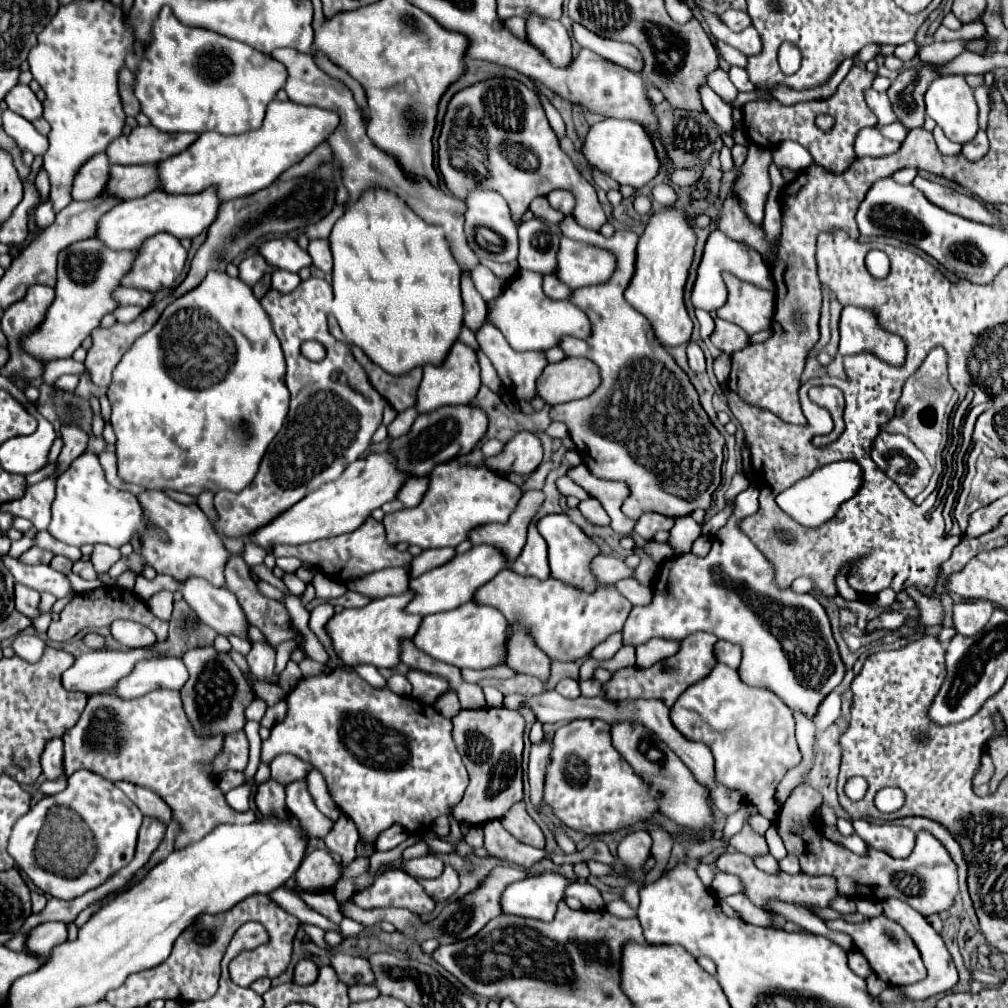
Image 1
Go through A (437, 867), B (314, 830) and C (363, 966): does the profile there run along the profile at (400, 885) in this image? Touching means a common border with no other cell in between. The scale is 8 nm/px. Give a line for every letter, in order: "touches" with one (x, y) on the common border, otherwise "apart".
A: touches (407, 872)
B: apart
C: apart

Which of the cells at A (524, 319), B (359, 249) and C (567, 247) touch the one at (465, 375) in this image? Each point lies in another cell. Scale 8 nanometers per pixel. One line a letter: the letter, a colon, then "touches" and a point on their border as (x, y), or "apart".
A: apart
B: touches (443, 358)
C: apart

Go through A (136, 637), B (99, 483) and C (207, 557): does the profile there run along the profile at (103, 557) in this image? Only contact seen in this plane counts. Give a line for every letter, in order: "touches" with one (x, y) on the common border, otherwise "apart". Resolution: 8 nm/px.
A: apart
B: touches (107, 545)
C: touches (114, 563)

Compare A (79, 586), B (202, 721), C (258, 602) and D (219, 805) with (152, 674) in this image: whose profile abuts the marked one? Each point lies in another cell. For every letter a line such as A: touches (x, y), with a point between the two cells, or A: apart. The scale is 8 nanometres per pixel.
A: apart
B: touches (187, 671)
C: apart
D: touches (145, 694)

